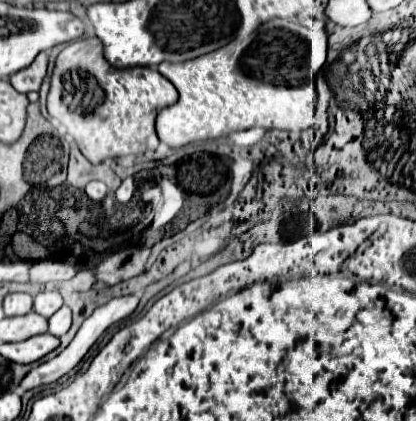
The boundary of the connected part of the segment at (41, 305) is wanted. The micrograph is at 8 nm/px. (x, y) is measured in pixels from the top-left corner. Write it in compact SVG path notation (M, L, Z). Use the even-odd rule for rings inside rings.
M40 292L36 298L32 297L32 310L30 312L36 310L40 316L50 318L60 306L62 306L62 296L58 292Z

